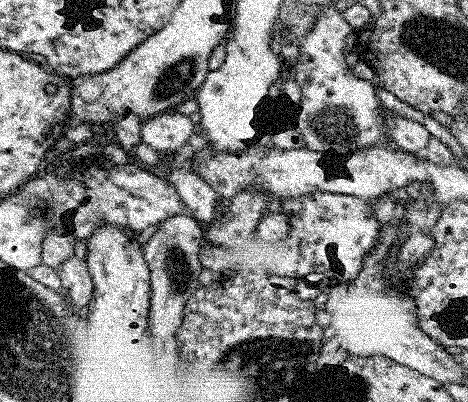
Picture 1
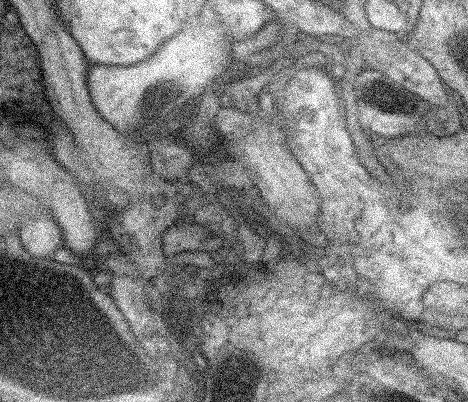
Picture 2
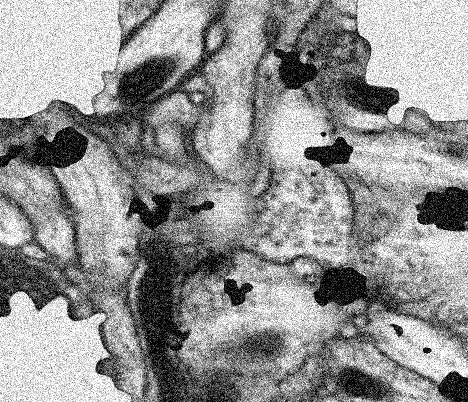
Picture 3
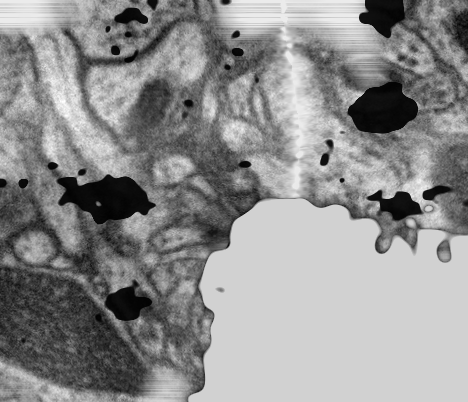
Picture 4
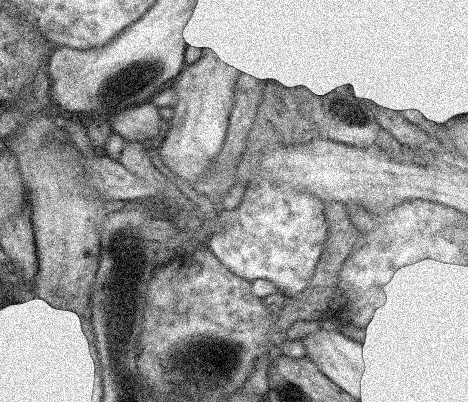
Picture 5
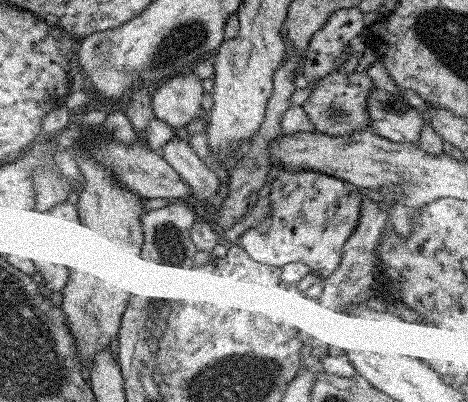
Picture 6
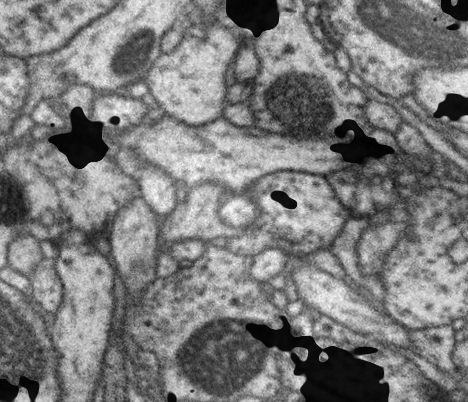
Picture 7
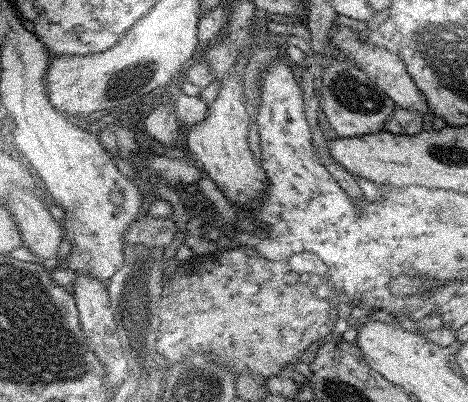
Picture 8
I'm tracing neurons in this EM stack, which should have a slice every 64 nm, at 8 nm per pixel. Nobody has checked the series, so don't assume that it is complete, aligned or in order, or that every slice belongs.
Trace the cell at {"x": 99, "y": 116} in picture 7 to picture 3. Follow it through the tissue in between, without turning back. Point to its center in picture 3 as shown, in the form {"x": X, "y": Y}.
{"x": 174, "y": 107}

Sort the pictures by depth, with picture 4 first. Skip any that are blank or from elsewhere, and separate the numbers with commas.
4, 2, 8, 3, 5, 6, 1, 7

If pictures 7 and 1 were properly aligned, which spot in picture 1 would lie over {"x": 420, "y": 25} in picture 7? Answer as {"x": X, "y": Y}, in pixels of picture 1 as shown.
{"x": 462, "y": 43}

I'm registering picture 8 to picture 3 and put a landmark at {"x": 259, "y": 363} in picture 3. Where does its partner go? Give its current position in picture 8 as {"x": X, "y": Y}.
{"x": 240, "y": 366}

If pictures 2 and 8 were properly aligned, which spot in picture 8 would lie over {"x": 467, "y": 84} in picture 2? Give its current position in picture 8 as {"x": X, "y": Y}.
{"x": 434, "y": 82}

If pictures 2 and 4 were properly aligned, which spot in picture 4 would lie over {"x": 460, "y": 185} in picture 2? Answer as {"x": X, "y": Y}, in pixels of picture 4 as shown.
{"x": 461, "y": 149}

